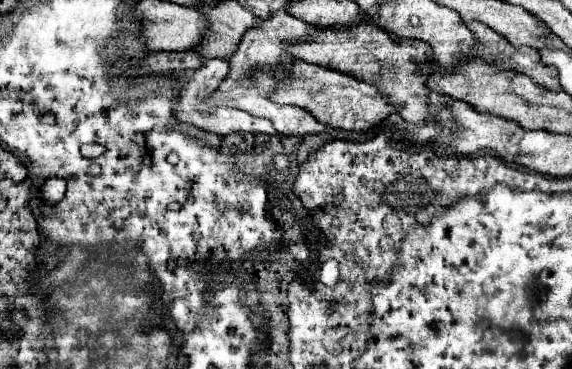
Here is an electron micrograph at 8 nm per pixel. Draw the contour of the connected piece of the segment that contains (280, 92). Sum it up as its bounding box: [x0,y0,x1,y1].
[268,59,402,131]

